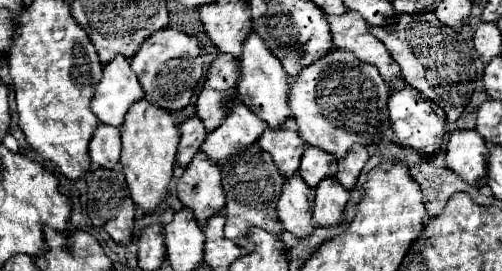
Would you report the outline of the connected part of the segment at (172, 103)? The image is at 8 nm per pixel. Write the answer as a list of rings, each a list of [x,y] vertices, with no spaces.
[[[178,29],[154,31],[154,35],[150,35],[150,39],[142,43],[142,49],[138,49],[136,55],[130,59],[130,67],[138,75],[146,99],[168,111],[182,109],[190,103],[194,87],[198,85],[204,71],[198,41]]]

